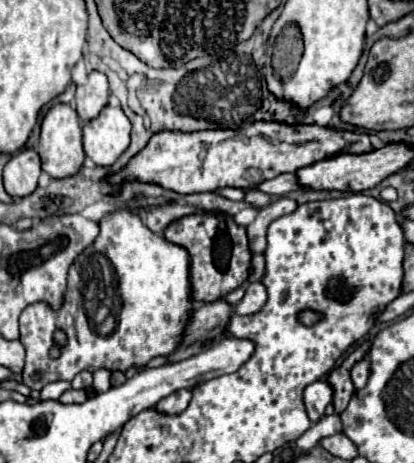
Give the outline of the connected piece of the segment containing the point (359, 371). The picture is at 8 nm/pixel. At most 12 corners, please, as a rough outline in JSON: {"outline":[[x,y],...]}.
{"outline":[[370,361],[352,367],[354,389],[362,389],[370,377]]}

